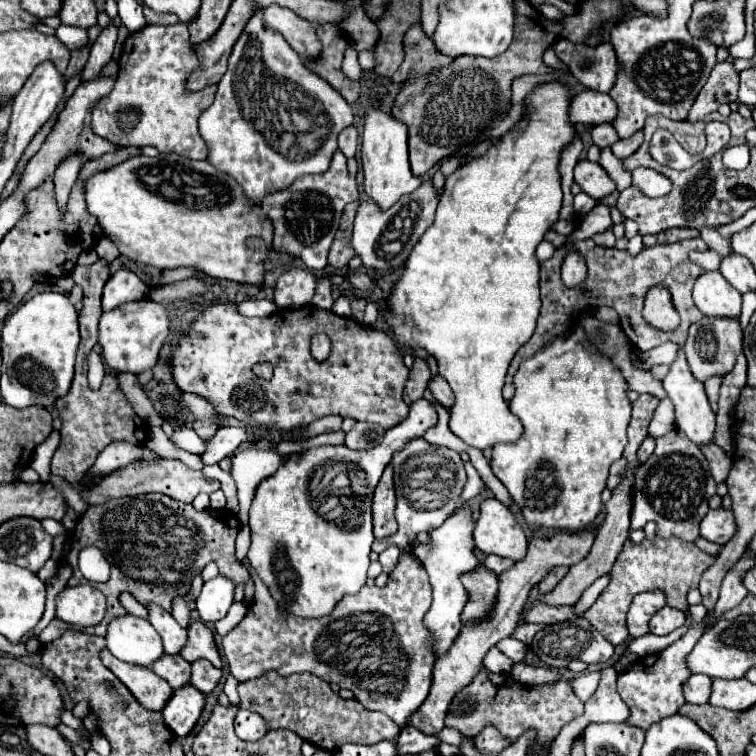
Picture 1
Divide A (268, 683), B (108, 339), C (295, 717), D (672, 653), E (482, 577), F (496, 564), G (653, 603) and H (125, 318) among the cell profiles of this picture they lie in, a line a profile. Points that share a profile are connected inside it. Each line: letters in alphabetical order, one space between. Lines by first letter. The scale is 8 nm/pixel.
A C
B H
D
E
F
G

